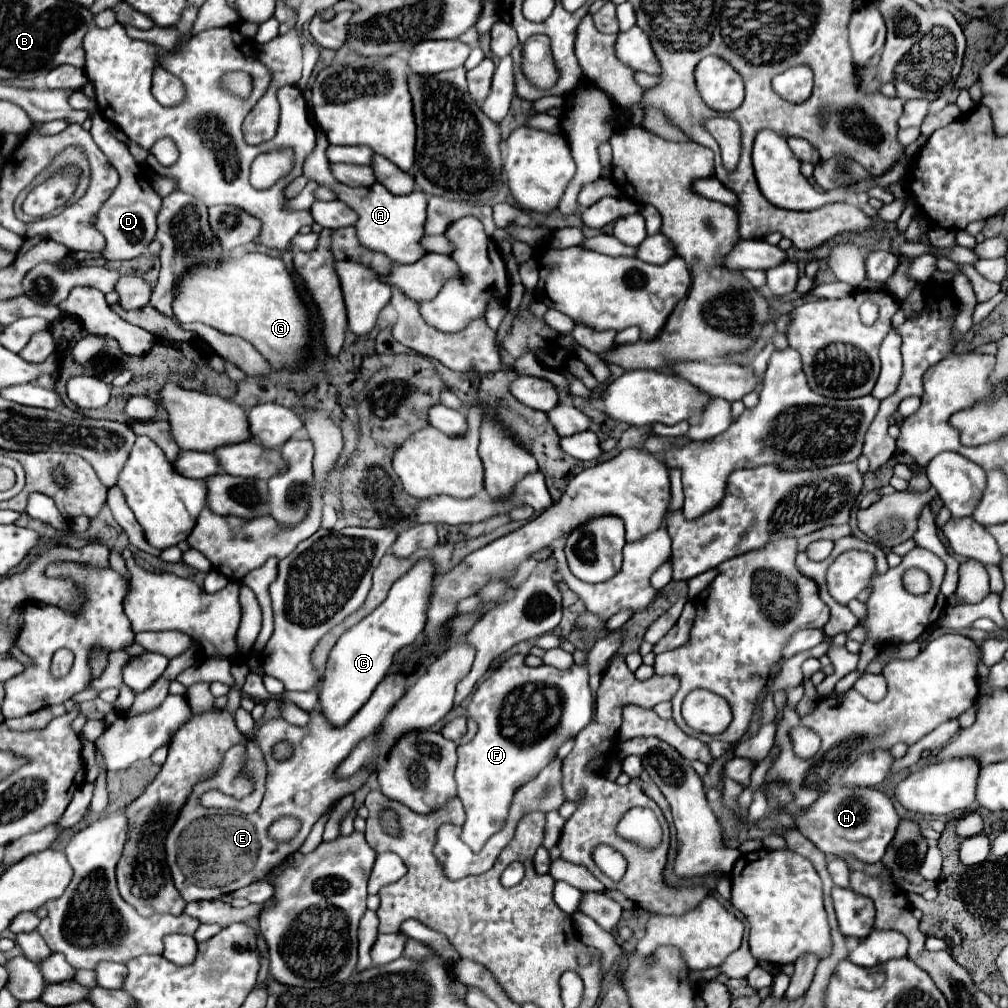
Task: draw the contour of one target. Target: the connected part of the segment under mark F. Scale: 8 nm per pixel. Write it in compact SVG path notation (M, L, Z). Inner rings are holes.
M523 655L509 657L499 669L485 679L473 699L469 703L467 715L477 723L477 735L463 747L457 747L457 797L463 801L467 821L463 825L461 839L478 852L482 849L487 839L495 835L507 821L507 813L511 807L511 799L519 787L527 781L537 777L537 773L549 765L559 747L569 739L575 737L593 717L593 693L589 689L589 673L587 665L573 665L569 671L557 671L551 665L541 667L527 667L523 665Z

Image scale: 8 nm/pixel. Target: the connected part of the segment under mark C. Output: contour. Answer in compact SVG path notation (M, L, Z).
M431 559L417 561L413 569L393 583L387 599L371 615L343 633L337 645L331 649L319 691L321 713L331 725L345 725L385 679L399 649L415 643L421 637L429 595L433 589L433 575L435 565Z

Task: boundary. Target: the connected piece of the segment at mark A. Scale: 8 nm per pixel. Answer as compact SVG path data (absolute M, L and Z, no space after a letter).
M317 129L317 147L311 157L307 157L305 165L305 175L315 179L321 186L331 187L337 193L337 199L347 203L353 211L358 214L355 229L361 245L373 251L381 251L387 257L391 257L395 263L415 263L421 257L425 257L429 251L421 245L421 239L425 237L425 219L427 219L427 195L423 191L413 191L411 195L397 197L387 191L387 187L373 185L373 187L349 187L341 185L339 181L333 179L331 169L329 169L329 159L325 155L329 143L327 137L321 129Z

